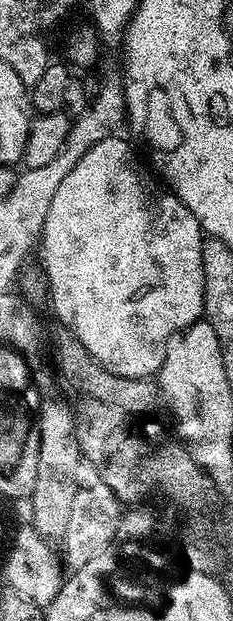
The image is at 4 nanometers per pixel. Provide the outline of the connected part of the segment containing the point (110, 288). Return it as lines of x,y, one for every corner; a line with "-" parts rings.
121,136
105,137
96,147
92,147
82,156
80,163
68,171
64,183
52,195
52,207
48,207
48,219
44,219
44,227
40,238
42,249
41,268
46,275
49,304
54,304
54,313
63,321
65,328
74,334
76,340
83,344
91,355
108,371
116,375
124,375
128,379
141,377
153,378
162,368
162,360
166,354
166,344
170,337
187,329
188,326
203,320
206,307
206,292
204,291
204,263
202,262
202,242
204,234
196,215
184,207
180,198
174,196
169,188
158,189
159,182
153,172
146,173
147,166
138,162
136,154
130,150
129,140
121,141

